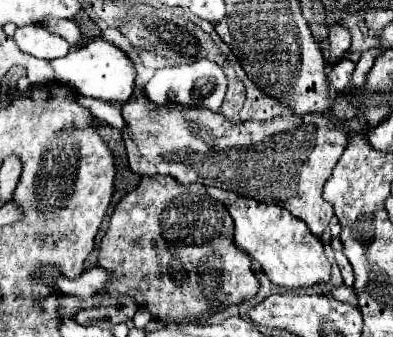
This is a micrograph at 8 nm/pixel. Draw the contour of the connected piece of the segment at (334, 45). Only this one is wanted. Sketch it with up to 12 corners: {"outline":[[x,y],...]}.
{"outline":[[337,25],[329,31],[331,65],[349,49],[351,35]]}

